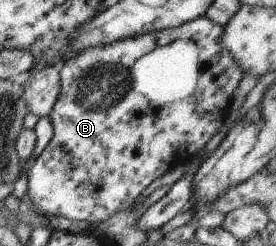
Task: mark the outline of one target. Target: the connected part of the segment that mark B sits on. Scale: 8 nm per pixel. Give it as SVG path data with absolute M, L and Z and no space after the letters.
M202 16L191 22L187 22L177 28L165 29L159 32L151 32L143 36L127 37L121 41L113 41L99 47L87 47L81 53L68 57L59 67L59 94L51 112L48 115L51 123L52 135L47 146L36 157L33 165L26 173L26 194L38 215L43 217L64 217L73 222L86 221L105 223L114 213L126 210L134 204L136 198L143 192L155 178L171 171L177 166L187 165L197 153L202 151L205 144L216 134L225 121L225 117L231 112L229 109L233 90L243 77L243 69L233 61L231 53L221 45L221 33L223 26L216 25Z

